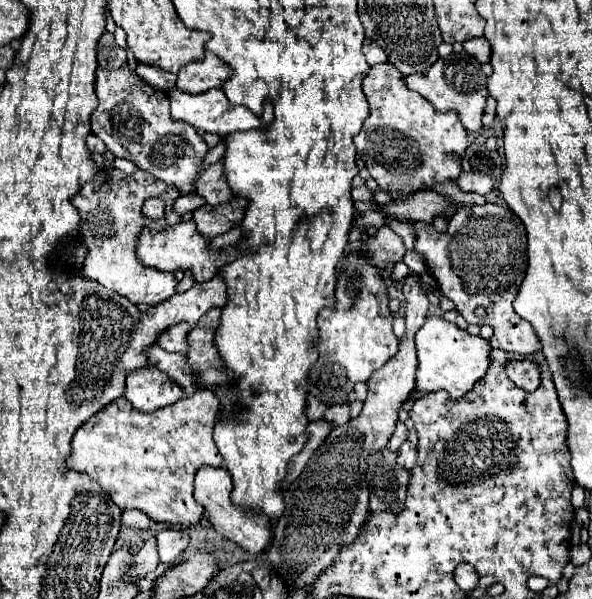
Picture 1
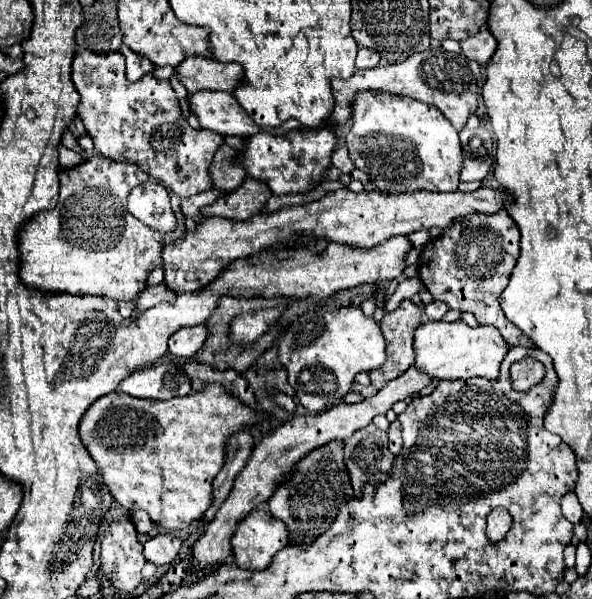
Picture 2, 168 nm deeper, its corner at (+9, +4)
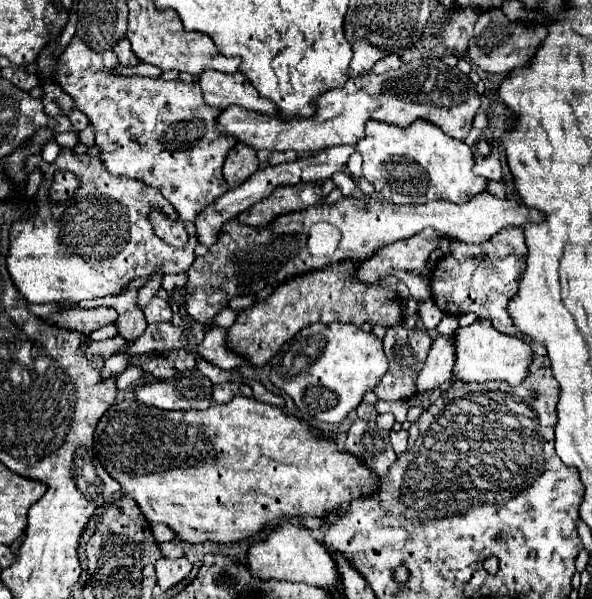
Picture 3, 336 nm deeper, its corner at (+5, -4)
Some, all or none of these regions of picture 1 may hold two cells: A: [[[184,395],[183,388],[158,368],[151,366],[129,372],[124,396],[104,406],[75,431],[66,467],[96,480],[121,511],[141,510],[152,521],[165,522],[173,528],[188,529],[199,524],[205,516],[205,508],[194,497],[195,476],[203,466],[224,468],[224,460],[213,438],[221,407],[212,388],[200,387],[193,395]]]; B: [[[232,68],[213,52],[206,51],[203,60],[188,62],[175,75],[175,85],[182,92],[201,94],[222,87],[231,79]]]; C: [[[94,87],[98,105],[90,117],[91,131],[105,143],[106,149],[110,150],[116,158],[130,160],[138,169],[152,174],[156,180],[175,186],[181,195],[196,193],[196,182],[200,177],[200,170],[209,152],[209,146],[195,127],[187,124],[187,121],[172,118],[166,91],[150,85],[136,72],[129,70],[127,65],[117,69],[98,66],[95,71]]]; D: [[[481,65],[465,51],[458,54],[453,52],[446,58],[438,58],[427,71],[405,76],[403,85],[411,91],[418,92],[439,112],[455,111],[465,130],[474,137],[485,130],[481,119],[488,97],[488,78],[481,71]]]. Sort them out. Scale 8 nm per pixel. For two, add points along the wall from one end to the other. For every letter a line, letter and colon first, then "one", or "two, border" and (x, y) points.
A: two, border (184, 396), (152, 411), (141, 411), (123, 397)
B: one
C: one
D: one

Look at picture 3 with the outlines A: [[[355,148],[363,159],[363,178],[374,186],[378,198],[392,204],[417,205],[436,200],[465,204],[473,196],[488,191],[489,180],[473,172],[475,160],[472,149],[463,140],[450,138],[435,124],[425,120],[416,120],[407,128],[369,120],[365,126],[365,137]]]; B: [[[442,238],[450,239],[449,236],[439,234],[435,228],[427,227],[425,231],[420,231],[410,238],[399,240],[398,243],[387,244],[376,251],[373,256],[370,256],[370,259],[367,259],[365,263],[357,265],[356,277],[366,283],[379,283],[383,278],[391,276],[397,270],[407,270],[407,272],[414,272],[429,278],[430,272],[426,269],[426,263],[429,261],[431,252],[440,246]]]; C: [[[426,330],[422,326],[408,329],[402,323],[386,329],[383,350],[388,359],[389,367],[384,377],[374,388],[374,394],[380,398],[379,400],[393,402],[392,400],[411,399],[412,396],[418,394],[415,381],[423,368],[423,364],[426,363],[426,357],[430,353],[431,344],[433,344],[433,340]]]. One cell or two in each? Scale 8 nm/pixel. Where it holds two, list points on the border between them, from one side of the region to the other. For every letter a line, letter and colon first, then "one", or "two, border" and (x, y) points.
A: one
B: one
C: one

